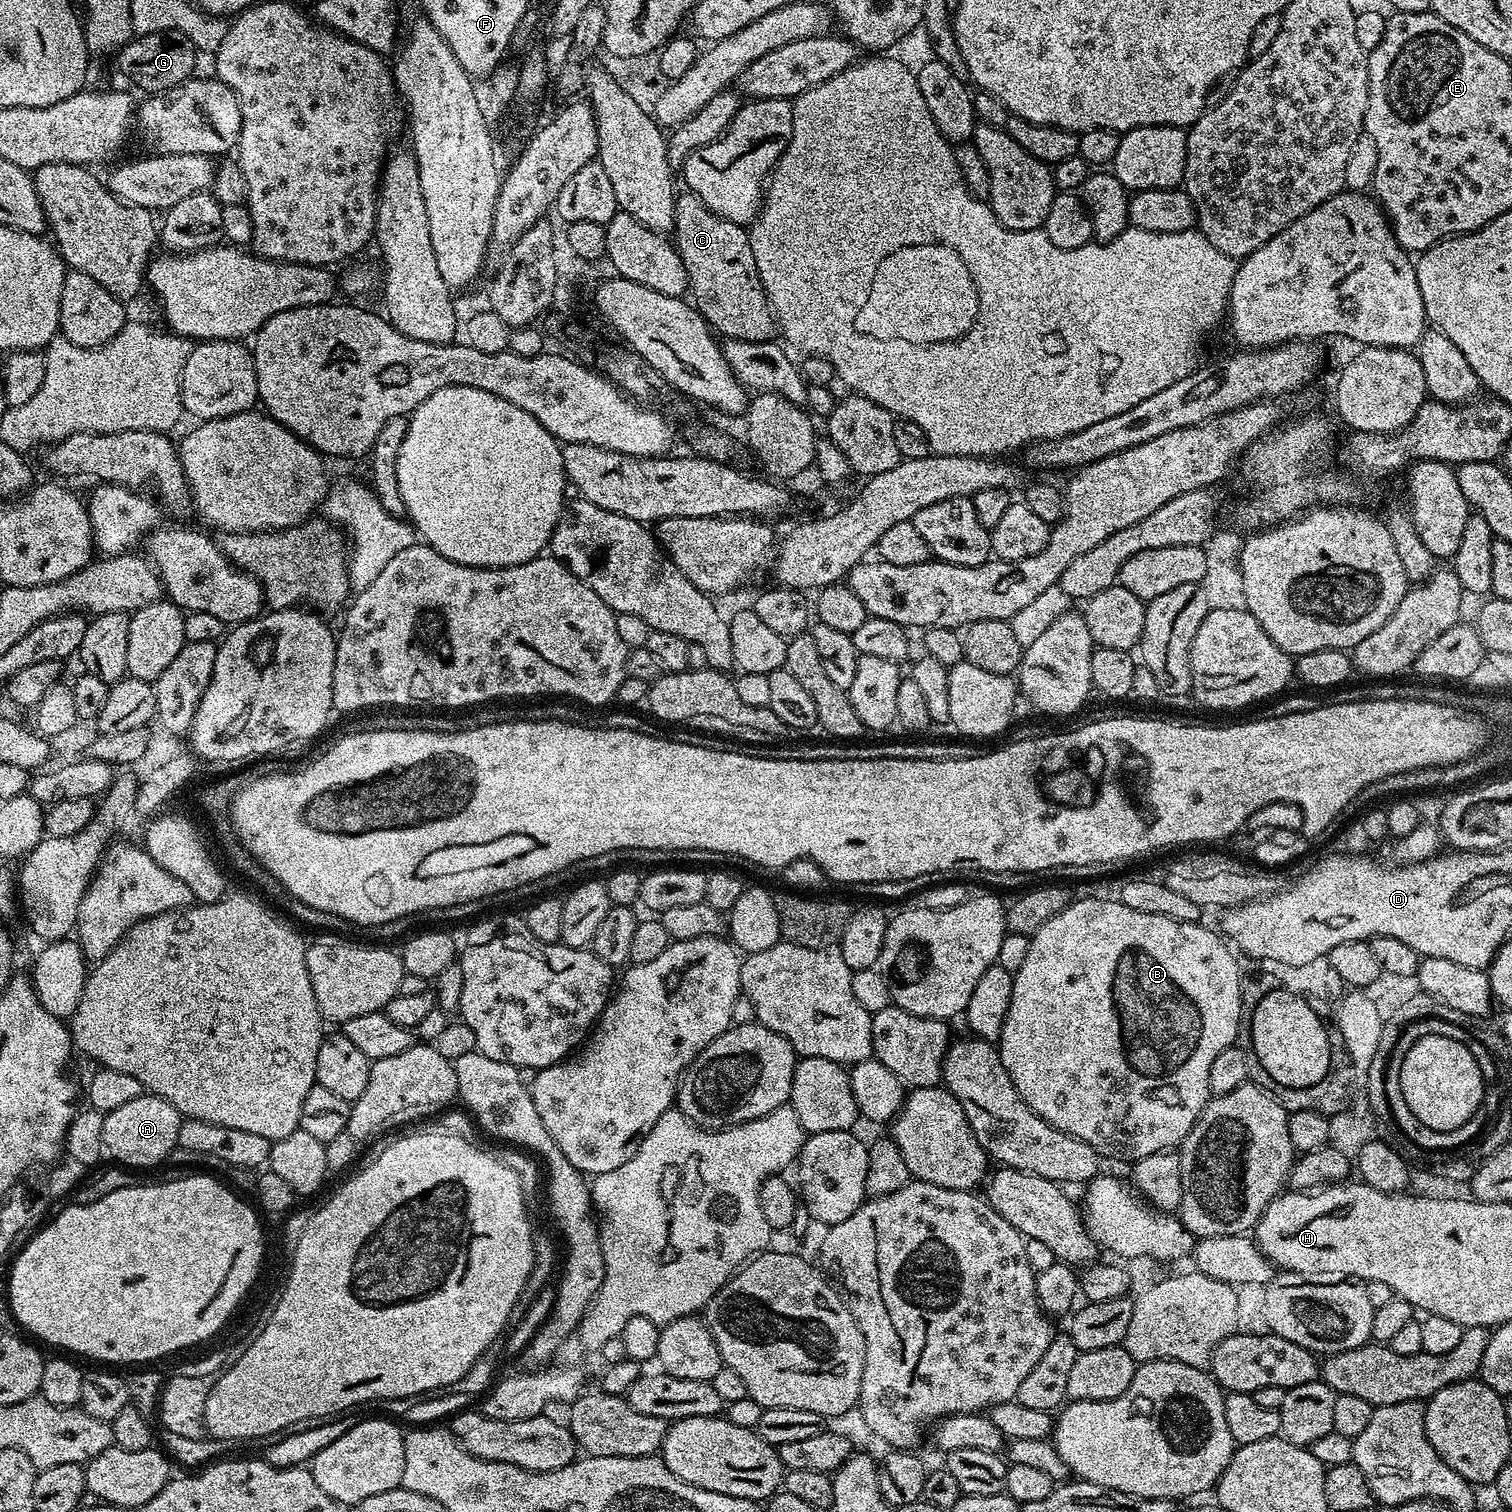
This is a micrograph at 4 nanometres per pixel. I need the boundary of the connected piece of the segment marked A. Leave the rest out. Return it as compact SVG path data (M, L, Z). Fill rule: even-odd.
M145 1094L134 1098L134 1102L125 1102L123 1106L118 1106L118 1110L110 1110L100 1121L100 1142L105 1153L113 1156L117 1165L129 1170L136 1168L152 1168L155 1164L163 1165L167 1161L168 1155L176 1147L178 1142L178 1126L182 1117L180 1111L170 1102L166 1102L161 1096Z

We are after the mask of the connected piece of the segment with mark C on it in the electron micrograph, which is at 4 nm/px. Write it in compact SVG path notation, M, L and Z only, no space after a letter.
M687 190L681 191L675 197L675 209L674 243L682 258L682 266L686 266L690 300L696 311L708 323L709 329L729 340L771 341L775 337L772 335L777 335L778 325L775 316L772 315L772 307L768 305L768 295L762 286L758 266L754 262L754 250L750 250L749 229L745 225L735 224L718 214L714 214L702 202L702 198L698 198Z

